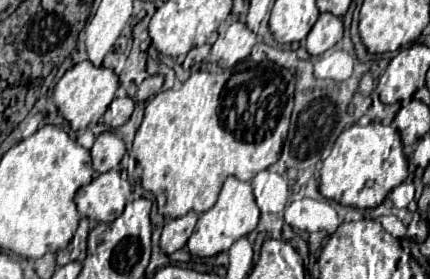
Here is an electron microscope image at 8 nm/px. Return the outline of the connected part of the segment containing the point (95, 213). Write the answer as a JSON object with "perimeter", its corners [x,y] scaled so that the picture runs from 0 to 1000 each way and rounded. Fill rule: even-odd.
{"perimeter":[[[274,609],[228,624],[209,659],[177,688],[177,738],[186,774],[223,796],[260,796],[284,767],[293,710],[302,703],[302,659]]]}

